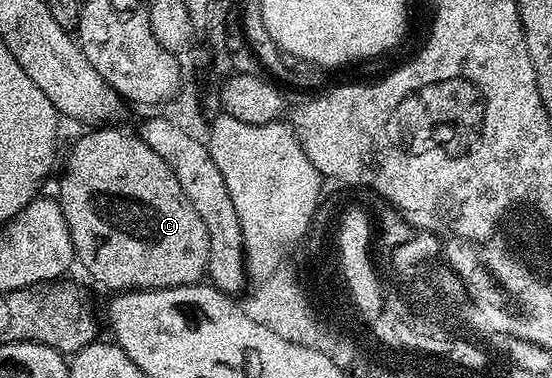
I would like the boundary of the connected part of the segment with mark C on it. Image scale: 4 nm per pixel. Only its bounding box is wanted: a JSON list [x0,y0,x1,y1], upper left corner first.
[56,128,208,292]

